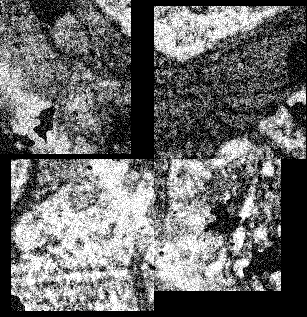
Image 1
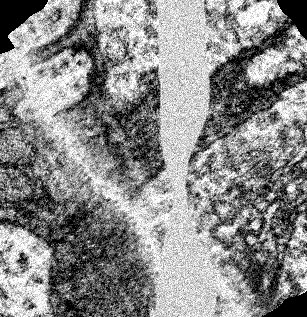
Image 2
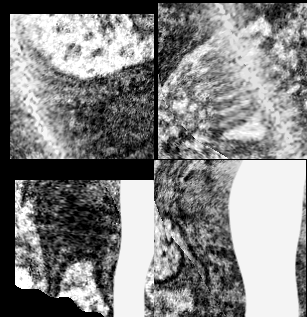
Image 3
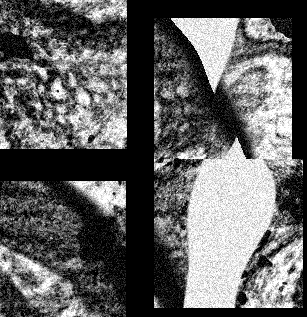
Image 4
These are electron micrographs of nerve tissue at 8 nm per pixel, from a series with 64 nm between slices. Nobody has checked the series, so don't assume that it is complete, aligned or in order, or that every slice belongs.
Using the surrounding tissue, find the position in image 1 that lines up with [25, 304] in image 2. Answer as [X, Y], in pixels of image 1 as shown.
[217, 18]

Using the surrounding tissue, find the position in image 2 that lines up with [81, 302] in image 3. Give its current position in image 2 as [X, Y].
[296, 52]

